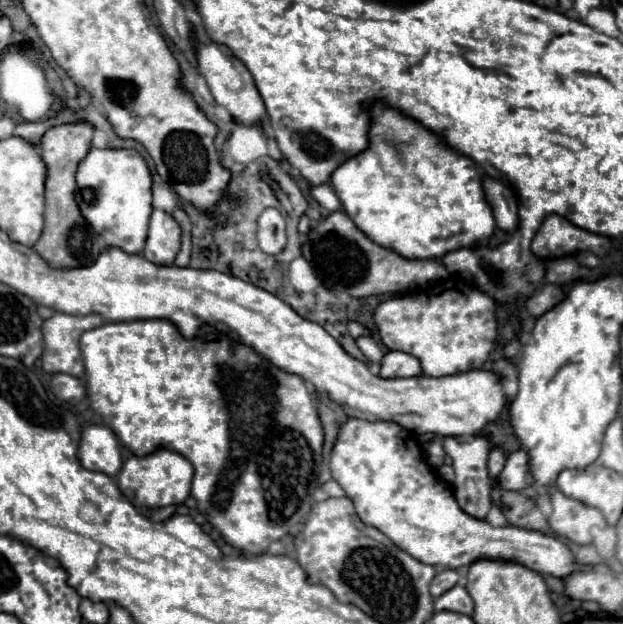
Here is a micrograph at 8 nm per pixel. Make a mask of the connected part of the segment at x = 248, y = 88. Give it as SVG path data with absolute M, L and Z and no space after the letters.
M196 43L196 57L198 57L198 71L204 75L208 87L210 87L210 93L214 95L216 103L220 103L222 107L226 107L230 111L234 121L240 121L244 125L258 125L258 127L264 127L268 123L268 113L266 113L264 101L262 101L256 85L252 81L252 75L232 55L232 51L226 45Z

